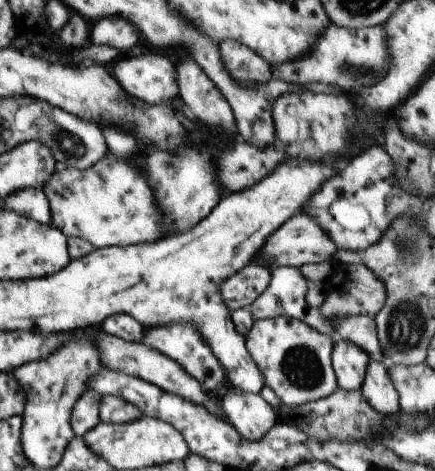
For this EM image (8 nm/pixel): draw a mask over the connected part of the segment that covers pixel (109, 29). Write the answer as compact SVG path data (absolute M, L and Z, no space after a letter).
M103 17L93 27L90 25L88 39L90 44L108 45L124 55L139 41L139 30L123 17Z

